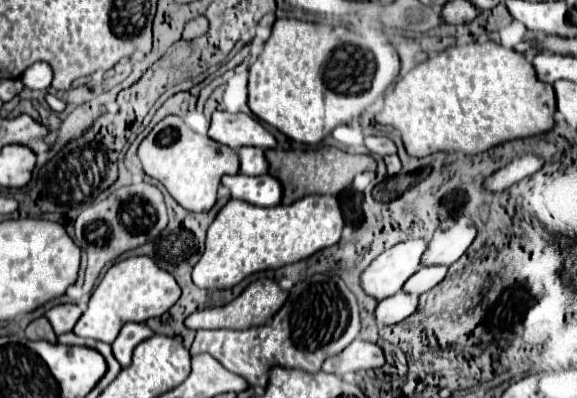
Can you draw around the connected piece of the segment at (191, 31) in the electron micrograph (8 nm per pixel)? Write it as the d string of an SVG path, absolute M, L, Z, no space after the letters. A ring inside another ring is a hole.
M197 16L197 18L193 18L193 20L189 20L189 22L185 24L185 28L183 28L183 38L193 40L193 38L197 38L197 36L203 36L203 34L207 32L207 28L209 28L207 18L205 18L205 16Z

